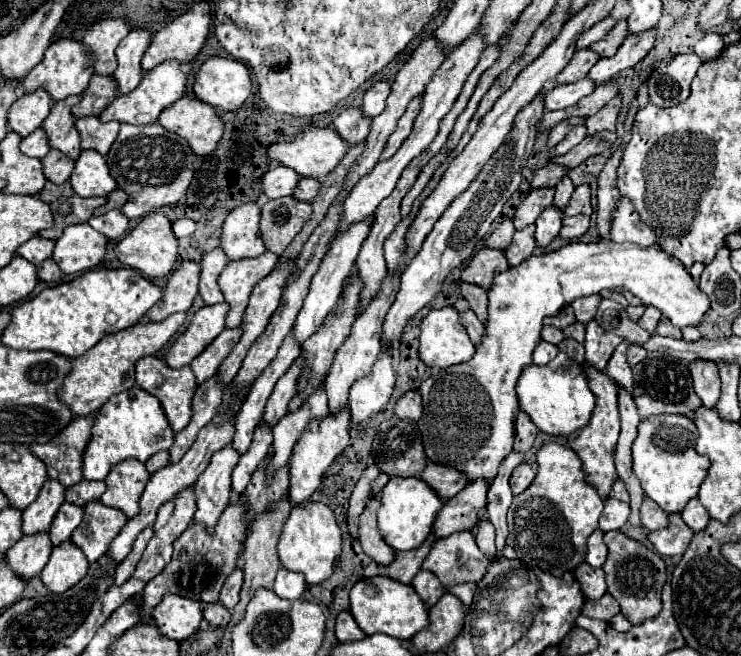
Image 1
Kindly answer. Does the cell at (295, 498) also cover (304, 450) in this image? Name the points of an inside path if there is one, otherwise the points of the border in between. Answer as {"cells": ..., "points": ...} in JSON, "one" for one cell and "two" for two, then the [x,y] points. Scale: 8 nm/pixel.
{"cells":"one","points":[[298,474]]}

